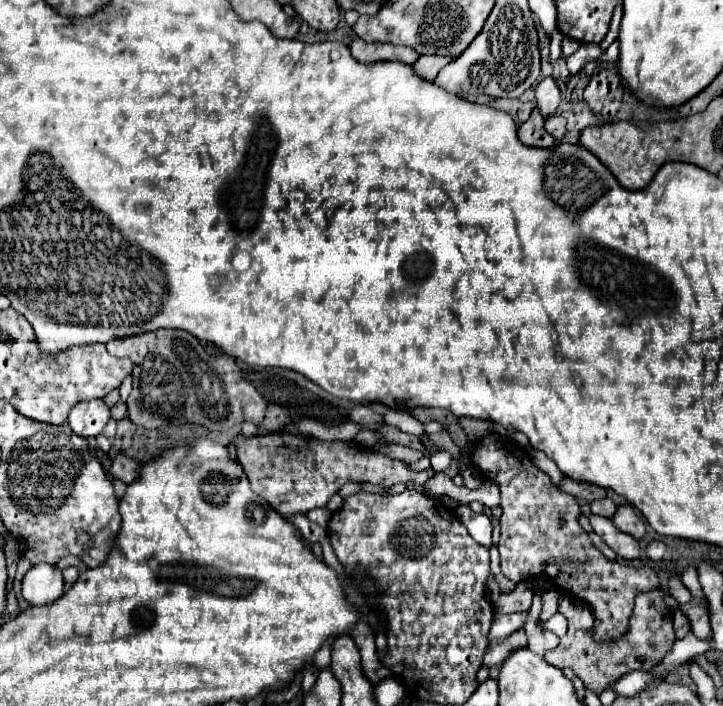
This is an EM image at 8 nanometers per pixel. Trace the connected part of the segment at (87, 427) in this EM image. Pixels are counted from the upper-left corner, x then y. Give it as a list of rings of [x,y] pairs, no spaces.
[[[102,399],[76,403],[68,415],[72,431],[82,437],[96,437],[98,433],[102,433],[108,419],[110,419],[110,407]]]

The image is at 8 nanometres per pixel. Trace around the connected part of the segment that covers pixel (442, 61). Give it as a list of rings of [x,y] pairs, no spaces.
[[[422,55],[422,57],[418,57],[410,67],[412,67],[412,71],[414,71],[418,77],[422,77],[422,79],[426,79],[426,81],[434,81],[434,77],[438,75],[438,71],[440,71],[446,63],[450,63],[450,61],[454,61],[454,57]]]

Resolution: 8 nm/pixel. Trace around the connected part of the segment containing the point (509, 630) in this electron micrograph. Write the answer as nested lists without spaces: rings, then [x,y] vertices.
[[[528,611],[522,613],[510,613],[510,615],[496,615],[490,627],[490,639],[498,639],[498,637],[508,637],[520,629],[524,629],[528,619]]]

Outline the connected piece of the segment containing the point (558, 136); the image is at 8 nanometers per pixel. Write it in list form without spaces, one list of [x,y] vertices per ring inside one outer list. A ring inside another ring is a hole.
[[[562,115],[548,117],[546,119],[546,131],[556,139],[556,143],[560,143],[564,133],[566,133],[566,117],[562,117]]]

